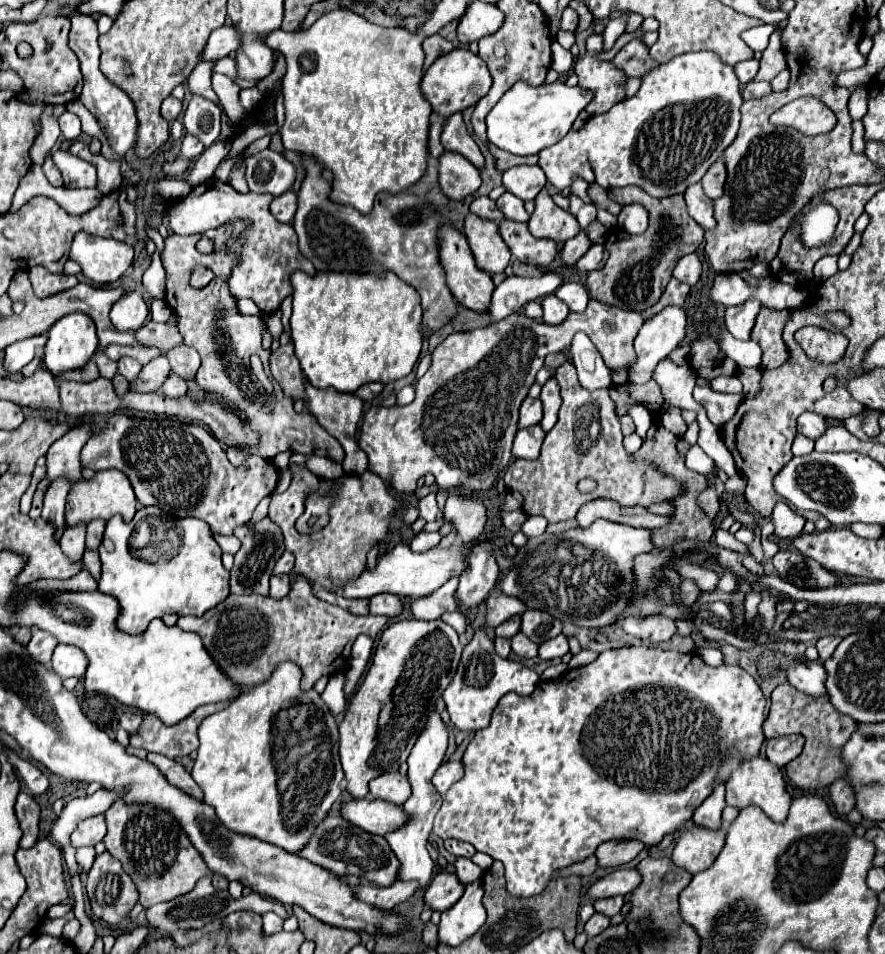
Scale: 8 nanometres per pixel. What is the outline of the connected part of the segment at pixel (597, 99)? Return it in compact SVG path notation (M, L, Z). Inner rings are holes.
M591 34L586 40L587 56L583 60L577 60L577 64L573 66L575 74L579 76L579 86L595 92L593 100L585 108L589 114L603 114L613 104L625 98L623 82L627 76L611 62L595 58L595 54L601 52L601 46L603 46L603 36Z

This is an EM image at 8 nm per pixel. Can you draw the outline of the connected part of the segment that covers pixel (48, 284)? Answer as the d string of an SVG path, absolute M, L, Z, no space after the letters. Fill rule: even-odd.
M43 266L31 268L31 270L29 270L29 278L31 278L31 284L33 284L35 296L39 296L39 298L57 294L57 292L67 290L67 288L73 288L73 286L77 284L77 278L75 278L75 276L51 274L51 272L47 272L47 268L43 268Z

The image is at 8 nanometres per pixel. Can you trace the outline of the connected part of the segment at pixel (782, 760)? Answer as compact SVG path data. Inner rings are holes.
M791 734L791 736L781 736L781 738L771 738L767 740L767 760L783 768L789 764L793 758L797 758L803 750L803 736Z

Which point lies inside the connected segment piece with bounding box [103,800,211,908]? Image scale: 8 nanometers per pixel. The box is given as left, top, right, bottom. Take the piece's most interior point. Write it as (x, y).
(154, 851)

